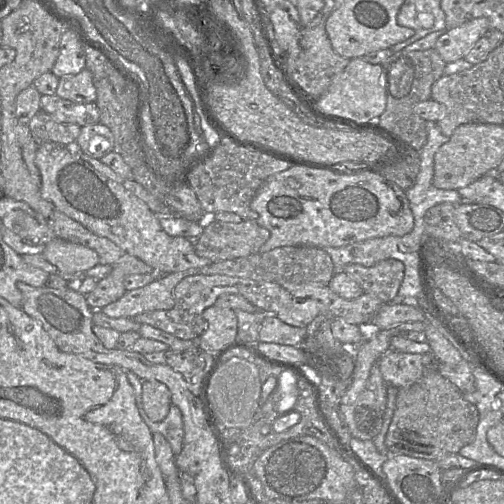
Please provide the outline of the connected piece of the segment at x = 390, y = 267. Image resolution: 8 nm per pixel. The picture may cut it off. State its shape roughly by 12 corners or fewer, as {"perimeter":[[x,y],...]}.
{"perimeter":[[387,259],[343,271],[383,303],[394,302],[404,265]]}

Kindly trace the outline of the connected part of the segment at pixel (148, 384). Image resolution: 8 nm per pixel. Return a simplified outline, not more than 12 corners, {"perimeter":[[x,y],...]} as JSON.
{"perimeter":[[142,380],[142,406],[162,422],[171,406],[169,388]]}

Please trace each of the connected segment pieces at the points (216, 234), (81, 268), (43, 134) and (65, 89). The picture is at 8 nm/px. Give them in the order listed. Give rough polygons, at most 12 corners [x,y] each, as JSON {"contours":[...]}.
{"contours":[[[214,220],[194,240],[213,261],[258,253],[270,232],[257,221]],[[54,239],[42,256],[60,272],[84,275],[98,253]],[[42,110],[28,127],[37,142],[74,146],[81,130]],[[92,73],[60,77],[56,95],[76,103],[95,102]]]}

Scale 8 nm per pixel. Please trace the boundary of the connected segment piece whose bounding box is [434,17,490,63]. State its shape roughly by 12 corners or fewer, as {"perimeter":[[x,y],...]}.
{"perimeter":[[488,18],[447,30],[434,48],[445,63],[464,59],[489,30]]}

